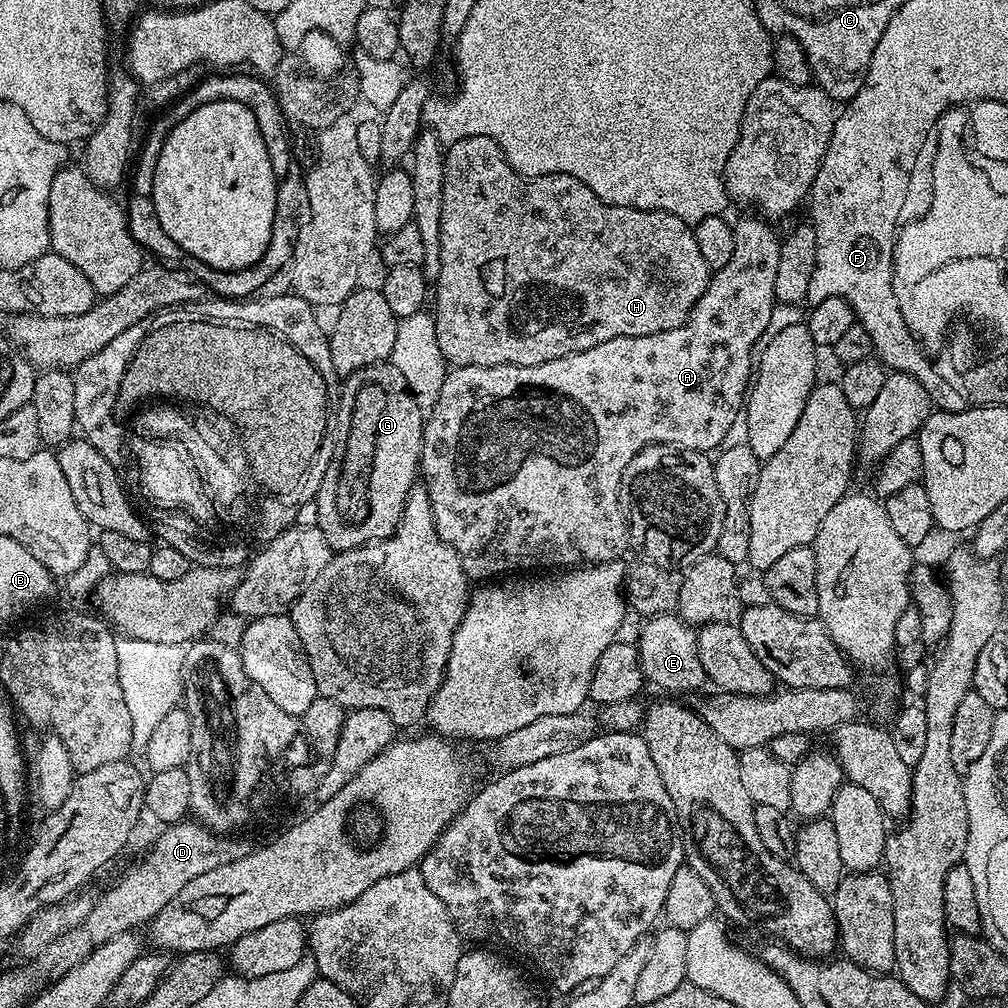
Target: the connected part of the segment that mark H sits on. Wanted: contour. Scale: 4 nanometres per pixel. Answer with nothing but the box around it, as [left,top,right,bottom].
[434,136,710,368]

